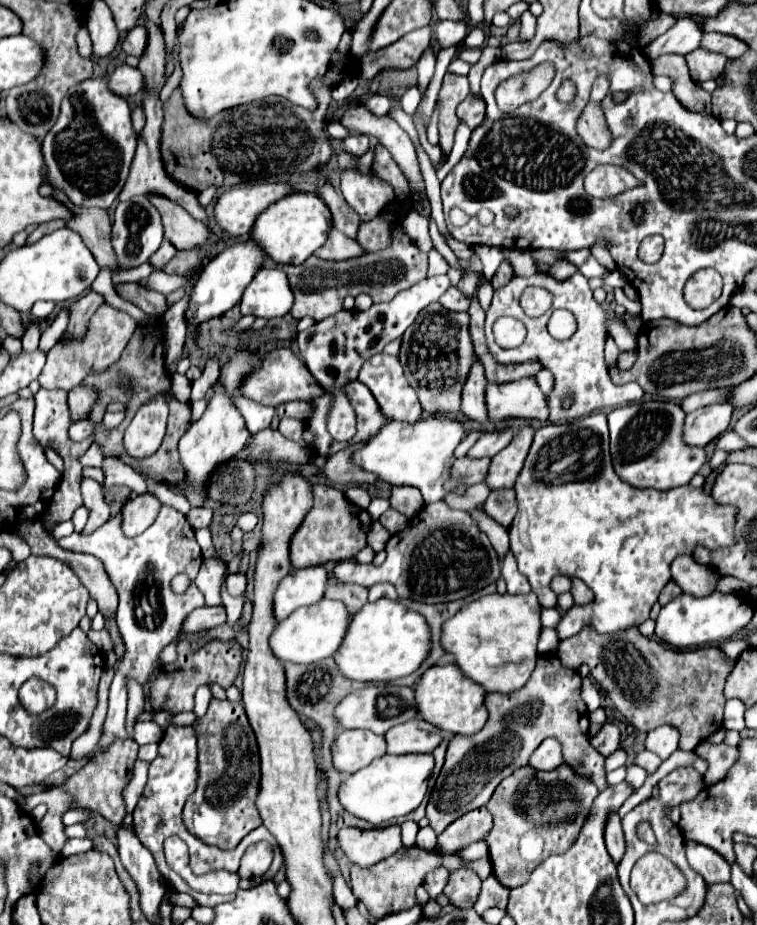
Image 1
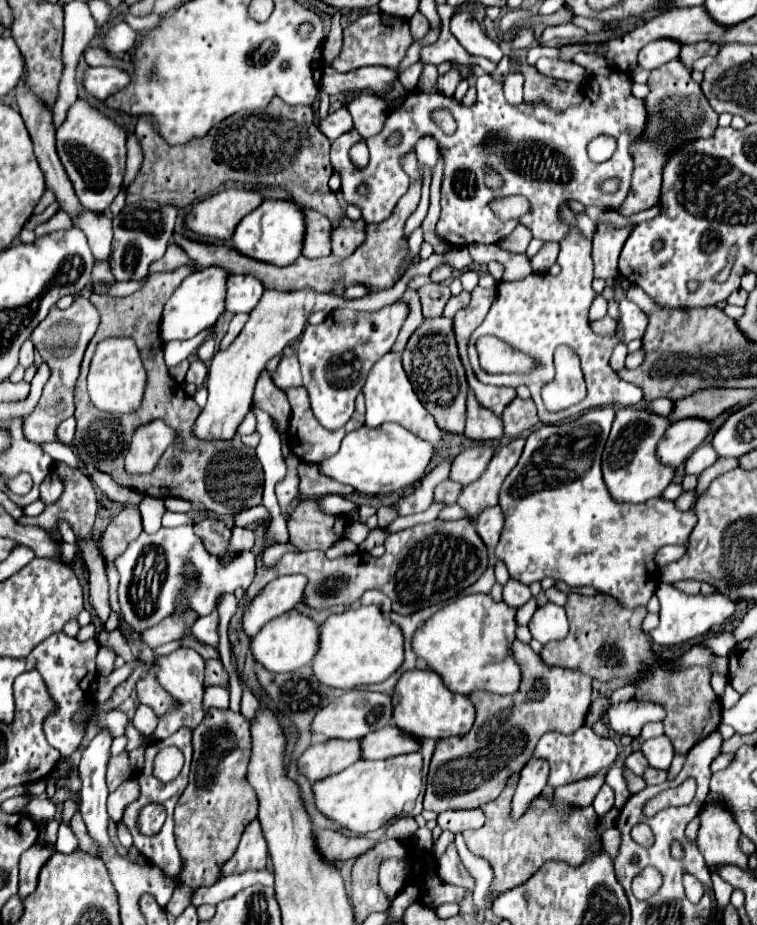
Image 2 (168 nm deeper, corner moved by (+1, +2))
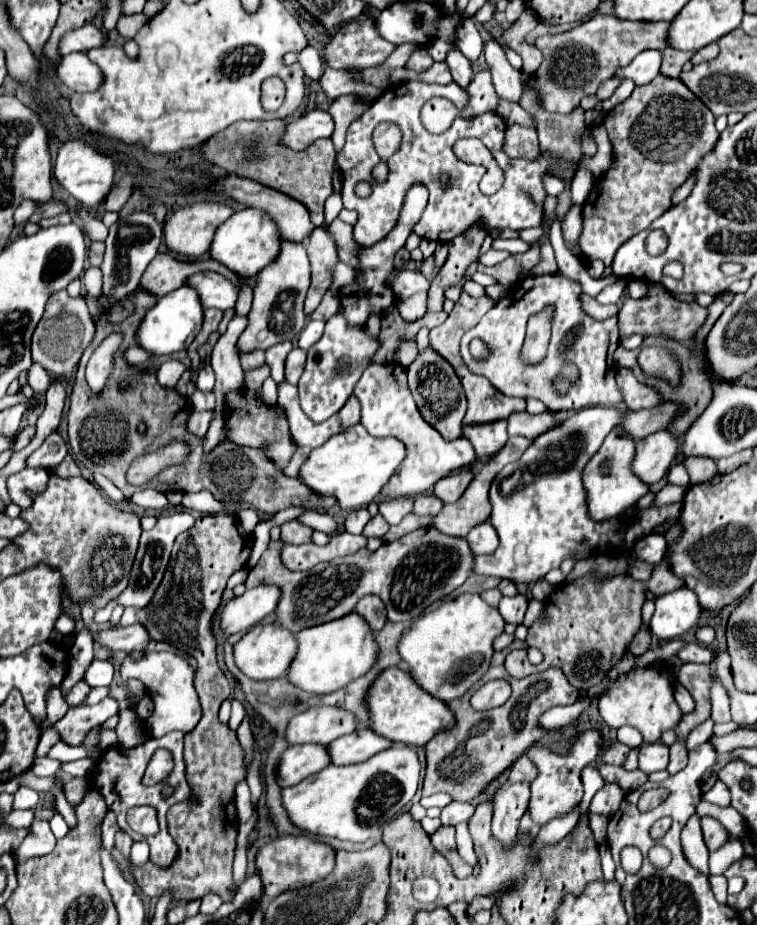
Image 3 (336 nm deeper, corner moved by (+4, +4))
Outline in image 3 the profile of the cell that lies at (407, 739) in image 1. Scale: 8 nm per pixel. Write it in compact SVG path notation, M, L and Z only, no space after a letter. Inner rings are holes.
M362 729L350 735L342 735L340 739L334 739L326 749L332 759L332 765L352 765L370 759L386 747L392 747L388 739L376 735L370 729Z

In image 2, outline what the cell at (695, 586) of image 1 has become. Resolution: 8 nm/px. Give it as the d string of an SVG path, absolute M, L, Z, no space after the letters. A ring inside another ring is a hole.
M667 545L667 547L661 547L657 551L655 561L657 561L659 567L665 567L665 565L681 559L685 555L685 551L687 551L687 547L683 547L683 545Z

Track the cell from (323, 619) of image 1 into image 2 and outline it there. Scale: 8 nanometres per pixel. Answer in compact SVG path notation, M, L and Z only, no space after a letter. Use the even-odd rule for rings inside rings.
M291 609L285 615L269 621L251 639L251 651L257 663L261 663L265 669L271 669L273 673L287 673L287 671L301 669L303 665L311 665L315 653L319 651L319 623L299 613L297 609Z

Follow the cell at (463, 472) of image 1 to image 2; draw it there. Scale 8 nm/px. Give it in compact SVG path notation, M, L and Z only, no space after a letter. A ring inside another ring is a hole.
M441 481L435 489L435 501L443 501L447 505L453 505L459 497L459 491L463 491L463 485L455 485L455 481Z

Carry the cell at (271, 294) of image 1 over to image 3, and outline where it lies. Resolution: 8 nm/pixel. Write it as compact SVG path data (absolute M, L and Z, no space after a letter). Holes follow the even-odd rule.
M198 271L196 275L190 275L184 281L184 285L196 289L204 309L214 307L214 309L226 311L234 307L238 297L238 289L226 277L214 271Z

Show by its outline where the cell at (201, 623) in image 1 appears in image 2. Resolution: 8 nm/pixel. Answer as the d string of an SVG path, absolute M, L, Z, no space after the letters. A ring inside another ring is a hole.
M177 611L171 617L163 619L159 625L155 625L153 629L147 629L145 633L141 633L143 643L147 643L151 649L175 641L175 639L183 639L185 631L199 619L199 615L195 611Z

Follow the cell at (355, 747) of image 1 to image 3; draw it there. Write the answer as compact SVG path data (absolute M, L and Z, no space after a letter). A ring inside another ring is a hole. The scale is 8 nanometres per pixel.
M292 745L288 747L278 761L278 785L292 787L302 779L318 773L330 765L330 755L324 745Z

